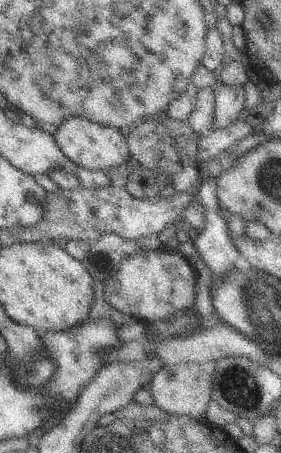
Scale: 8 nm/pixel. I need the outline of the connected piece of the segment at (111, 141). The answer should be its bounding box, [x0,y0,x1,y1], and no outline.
[54,117,131,173]

